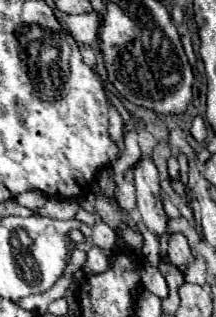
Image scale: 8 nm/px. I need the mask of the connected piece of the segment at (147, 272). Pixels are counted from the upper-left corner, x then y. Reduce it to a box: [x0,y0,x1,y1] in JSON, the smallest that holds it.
[142,265,168,299]

